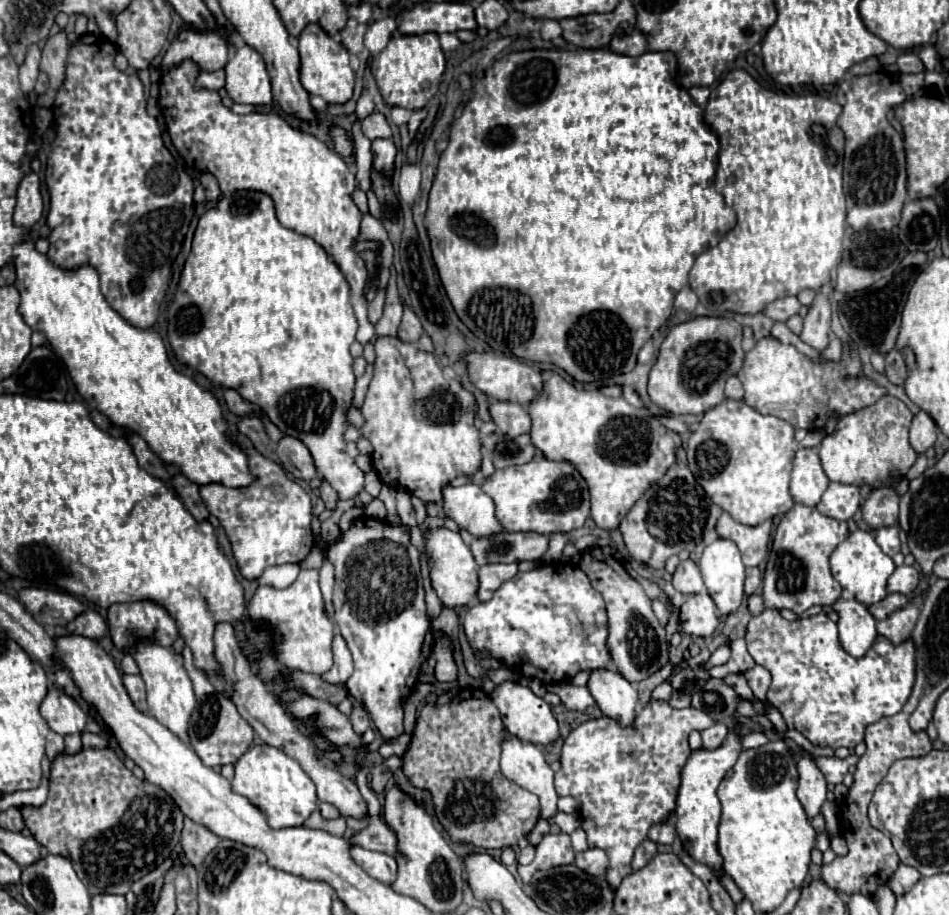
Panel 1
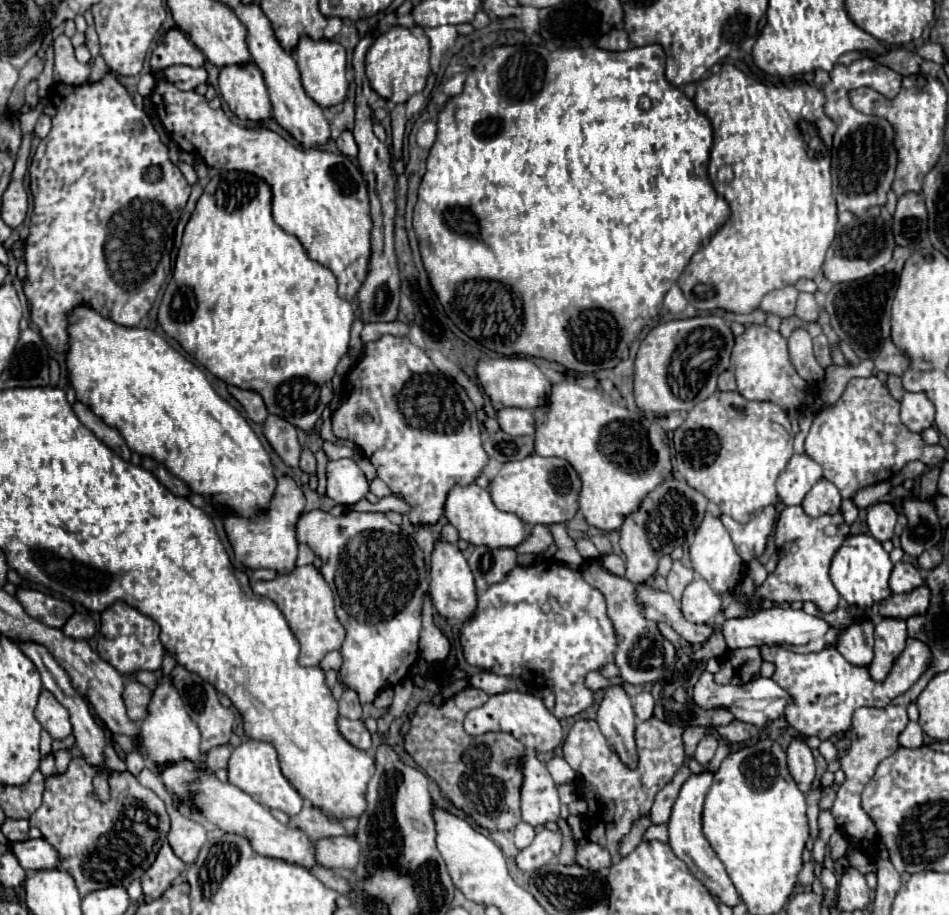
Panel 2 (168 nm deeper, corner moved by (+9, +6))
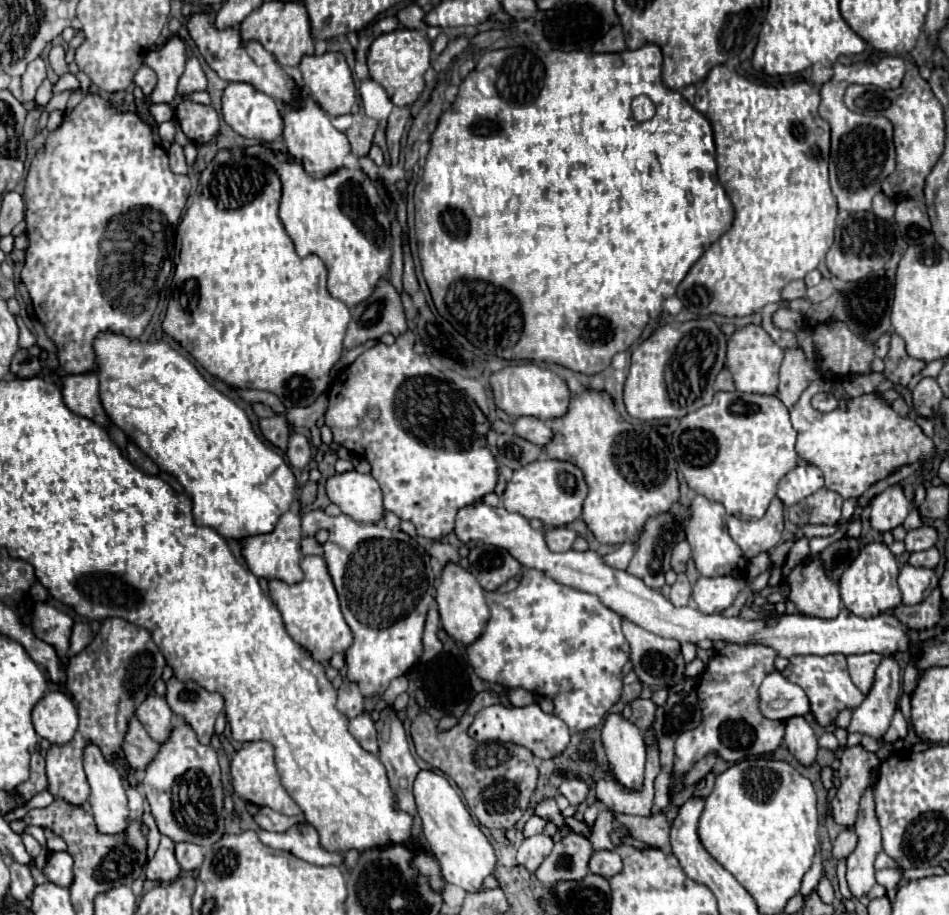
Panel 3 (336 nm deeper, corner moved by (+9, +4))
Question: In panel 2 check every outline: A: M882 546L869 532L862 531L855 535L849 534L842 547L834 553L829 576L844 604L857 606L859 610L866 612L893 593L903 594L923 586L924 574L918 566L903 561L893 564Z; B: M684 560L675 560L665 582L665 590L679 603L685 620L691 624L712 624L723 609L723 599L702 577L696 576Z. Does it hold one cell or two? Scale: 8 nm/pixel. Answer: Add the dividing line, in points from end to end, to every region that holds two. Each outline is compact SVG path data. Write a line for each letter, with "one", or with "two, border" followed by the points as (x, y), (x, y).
A: two, border (894, 564), (888, 579), (889, 589), (893, 592)
B: two, border (696, 576), (683, 590), (678, 602)

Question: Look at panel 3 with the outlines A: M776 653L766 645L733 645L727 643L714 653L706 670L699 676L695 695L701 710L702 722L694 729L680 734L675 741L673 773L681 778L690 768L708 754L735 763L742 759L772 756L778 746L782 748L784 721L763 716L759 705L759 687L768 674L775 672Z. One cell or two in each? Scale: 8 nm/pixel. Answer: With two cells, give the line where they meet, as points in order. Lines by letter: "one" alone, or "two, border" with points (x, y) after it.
A: one

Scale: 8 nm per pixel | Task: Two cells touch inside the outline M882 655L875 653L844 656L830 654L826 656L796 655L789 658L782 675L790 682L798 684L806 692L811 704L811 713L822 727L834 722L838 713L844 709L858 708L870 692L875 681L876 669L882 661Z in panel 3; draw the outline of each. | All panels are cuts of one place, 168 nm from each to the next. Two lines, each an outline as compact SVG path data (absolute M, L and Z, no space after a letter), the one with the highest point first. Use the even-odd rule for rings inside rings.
M875 653L847 656L847 670L850 679L862 694L867 695L870 692L875 681L876 669L878 669L882 657Z
M844 654L791 656L782 675L806 692L811 704L811 713L822 727L834 722L840 711L847 708L854 711L864 701L865 695L850 679L847 656Z

